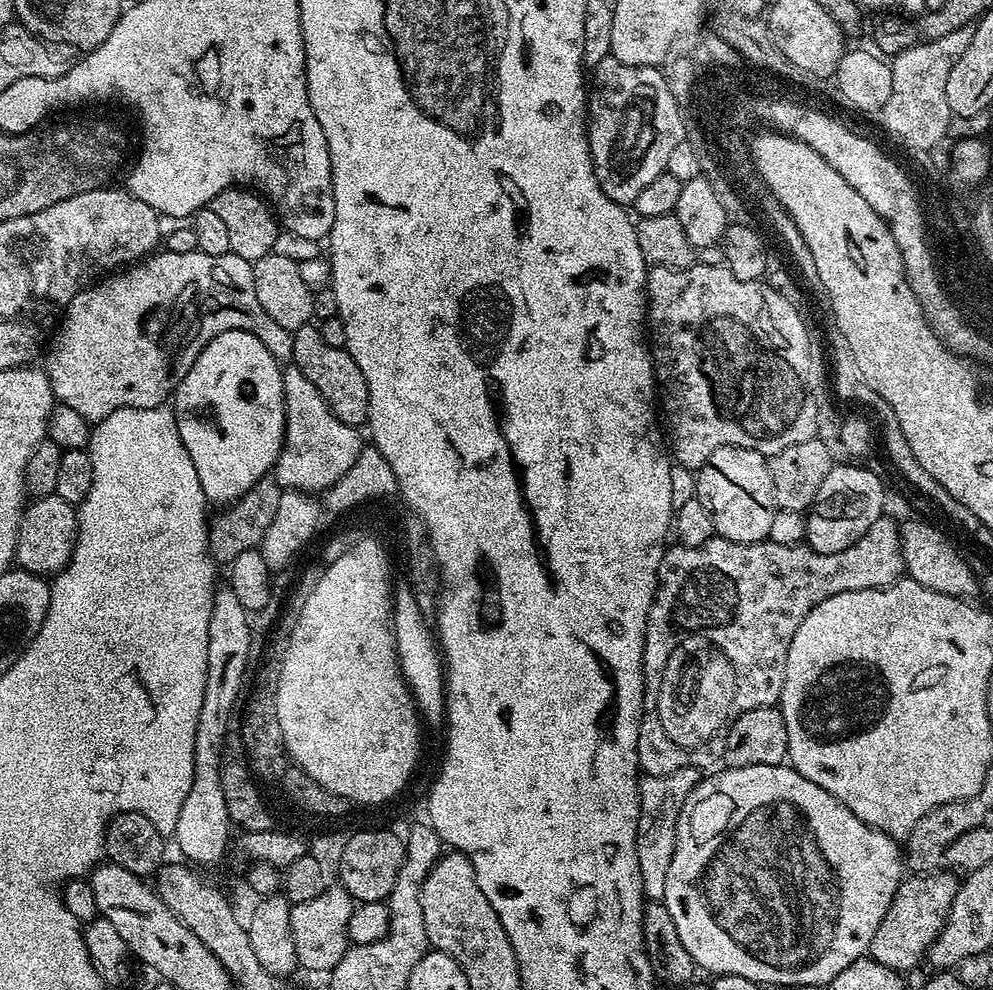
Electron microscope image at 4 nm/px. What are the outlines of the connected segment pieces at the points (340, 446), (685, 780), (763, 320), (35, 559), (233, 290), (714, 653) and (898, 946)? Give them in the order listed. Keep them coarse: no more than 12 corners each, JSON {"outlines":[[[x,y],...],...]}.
{"outlines":[[[295,366],[284,374],[284,490],[324,494],[358,458],[338,422]],[[702,772],[640,782],[636,849],[645,897],[663,901],[678,818]],[[725,266],[648,268],[670,452],[816,436],[801,309]],[[33,499],[20,517],[15,563],[45,578],[76,545],[77,509]],[[160,251],[82,289],[42,367],[89,422],[161,407],[204,347],[294,338],[251,260]],[[688,638],[655,692],[662,730],[695,750],[736,708],[721,648]],[[901,880],[867,955],[901,974],[940,937],[960,880]]]}

